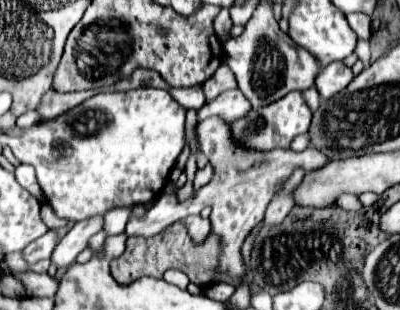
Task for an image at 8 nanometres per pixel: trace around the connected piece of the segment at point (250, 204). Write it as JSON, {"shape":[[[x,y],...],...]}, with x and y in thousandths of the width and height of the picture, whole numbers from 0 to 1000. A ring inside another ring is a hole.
{"shape":[[[518,381],[493,400],[493,439],[503,490],[523,510],[533,542],[553,555],[543,581],[528,581],[518,600],[483,619],[478,639],[448,645],[438,626],[403,626],[388,658],[368,677],[363,703],[328,703],[318,716],[313,748],[323,761],[383,761],[423,723],[463,710],[473,690],[503,690],[513,665],[528,671],[528,729],[533,748],[558,768],[558,826],[548,845],[548,871],[568,877],[583,897],[613,897],[613,858],[603,839],[603,787],[618,755],[663,703],[663,677],[688,626],[708,606],[713,581],[743,548],[758,542],[763,561],[808,542],[823,523],[823,503],[793,477],[768,477],[758,490],[738,484],[683,484],[683,490],[623,490],[623,503],[603,503],[603,490],[583,490],[583,465],[573,465],[573,400],[543,381]]]}

